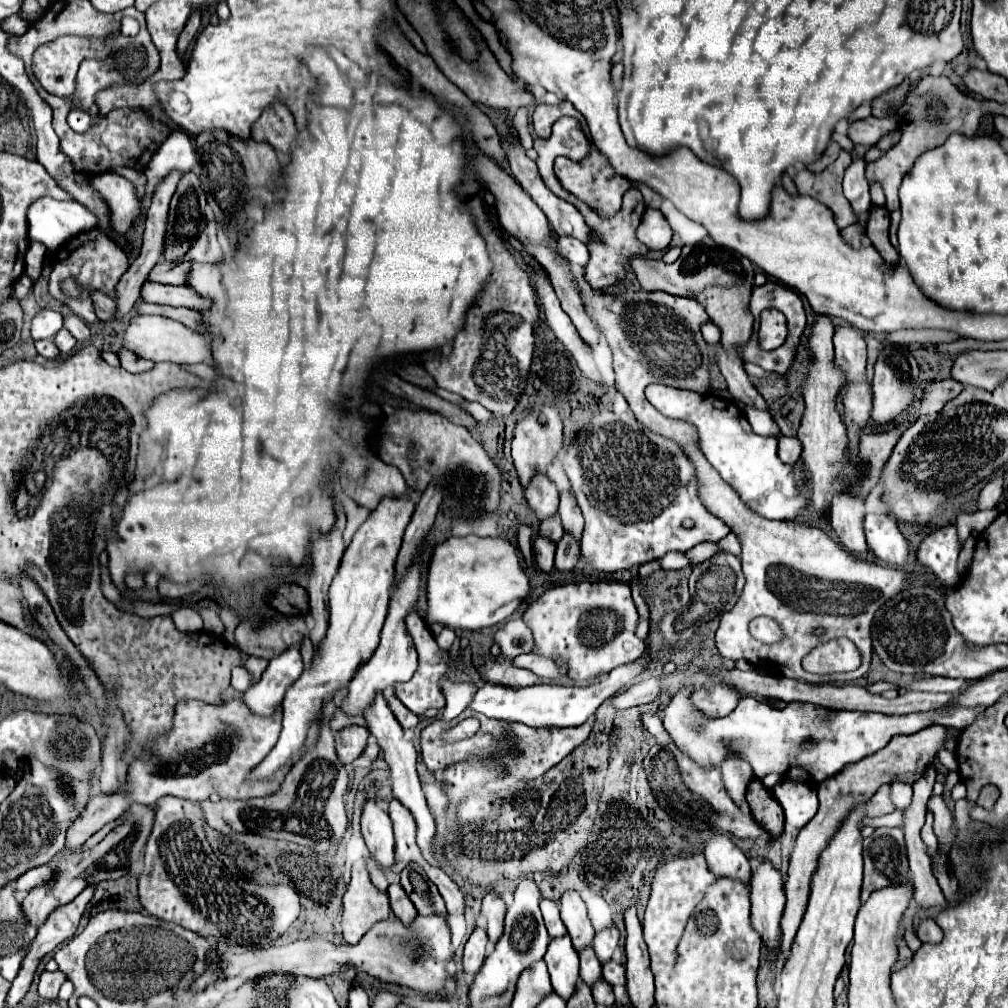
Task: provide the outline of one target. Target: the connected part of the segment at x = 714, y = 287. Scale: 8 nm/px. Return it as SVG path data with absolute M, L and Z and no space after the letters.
M706 237L700 245L690 247L690 253L674 261L672 265L664 261L652 261L646 257L634 257L630 267L646 291L666 291L670 295L690 297L704 305L710 321L722 331L722 347L726 351L740 351L752 337L754 317L750 313L750 295L754 289L754 269L750 259L730 251L726 247L714 245L710 237Z

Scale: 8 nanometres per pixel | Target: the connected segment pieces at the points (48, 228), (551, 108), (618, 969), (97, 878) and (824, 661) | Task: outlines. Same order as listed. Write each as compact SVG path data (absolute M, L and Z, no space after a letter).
M42 197L34 201L28 209L28 237L32 241L44 243L48 250L57 250L69 241L72 237L82 233L82 231L92 231L98 227L98 217L88 211L82 203L68 199L68 201L58 201L50 197Z
M568 101L560 103L560 105L536 105L536 111L532 115L532 125L534 125L534 131L538 137L550 137L550 131L552 131L552 125L564 117L564 115L570 115L570 117L576 117L580 123L582 123L582 129L588 129L586 127L586 119L582 117L580 111L574 109L574 105L570 105Z
M610 961L602 967L602 975L604 975L604 981L612 987L614 985L626 985L626 969L614 961Z
M132 803L130 809L118 817L118 825L94 849L90 849L82 855L78 849L78 851L70 853L70 857L62 859L58 863L58 873L54 875L54 881L46 883L38 889L32 889L28 893L28 897L22 901L22 911L24 911L24 917L28 919L28 923L34 927L40 927L40 925L44 925L44 921L48 919L48 915L54 909L70 903L86 885L100 883L106 879L118 879L118 877L126 875L130 871L130 867L140 859L140 853L152 831L152 823L154 823L152 807Z
M830 639L820 643L804 657L802 667L810 673L838 673L838 671L854 671L862 663L862 655L858 647L846 639Z

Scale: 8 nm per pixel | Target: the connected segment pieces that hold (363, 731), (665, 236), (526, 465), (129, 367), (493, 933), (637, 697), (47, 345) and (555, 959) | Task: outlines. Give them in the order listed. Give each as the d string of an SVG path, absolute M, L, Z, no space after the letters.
M360 725L344 727L336 733L336 753L344 765L358 759L366 747L368 741L368 729Z
M646 207L642 221L636 229L636 237L638 241L642 241L648 249L668 249L670 241L672 241L672 229L666 221L666 217L660 213L658 209Z
M554 407L532 409L524 417L524 421L518 421L516 433L512 439L512 459L522 487L526 487L536 473L546 473L546 467L554 463L560 449L562 449L562 421Z
M118 351L118 357L120 357L122 369L126 369L126 371L130 371L130 373L142 373L142 371L154 367L152 361L140 359L138 355L134 355L134 353L130 353L130 351Z
M488 893L482 899L482 915L488 921L488 939L492 945L502 937L504 933L504 915L506 915L506 905L496 893Z
M650 677L646 681L640 681L636 685L632 685L626 691L614 695L610 699L610 703L612 703L614 709L630 709L630 707L636 707L636 705L650 703L650 701L660 697L660 685L662 685L662 679Z
M44 339L44 341L36 341L36 349L38 349L38 353L42 355L42 357L46 357L46 359L56 359L58 357L58 347L54 345L54 341L52 339Z
M568 935L552 939L544 955L548 973L552 977L552 987L562 999L570 999L578 983L578 953L574 953Z

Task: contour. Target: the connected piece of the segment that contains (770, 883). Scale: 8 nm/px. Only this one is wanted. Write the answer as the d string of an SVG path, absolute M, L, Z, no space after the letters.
M754 861L752 881L750 881L750 901L752 901L752 927L762 937L770 951L778 951L782 929L780 919L784 913L784 881L782 875L768 861Z

